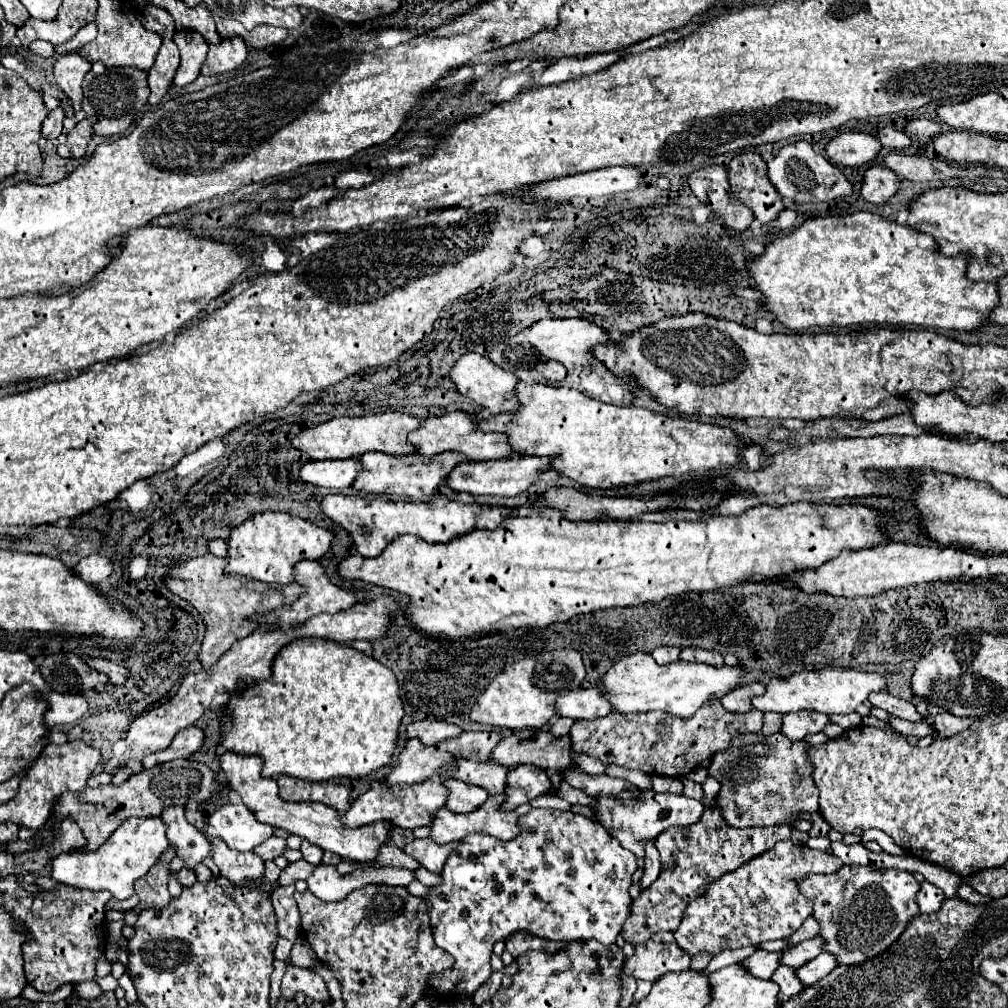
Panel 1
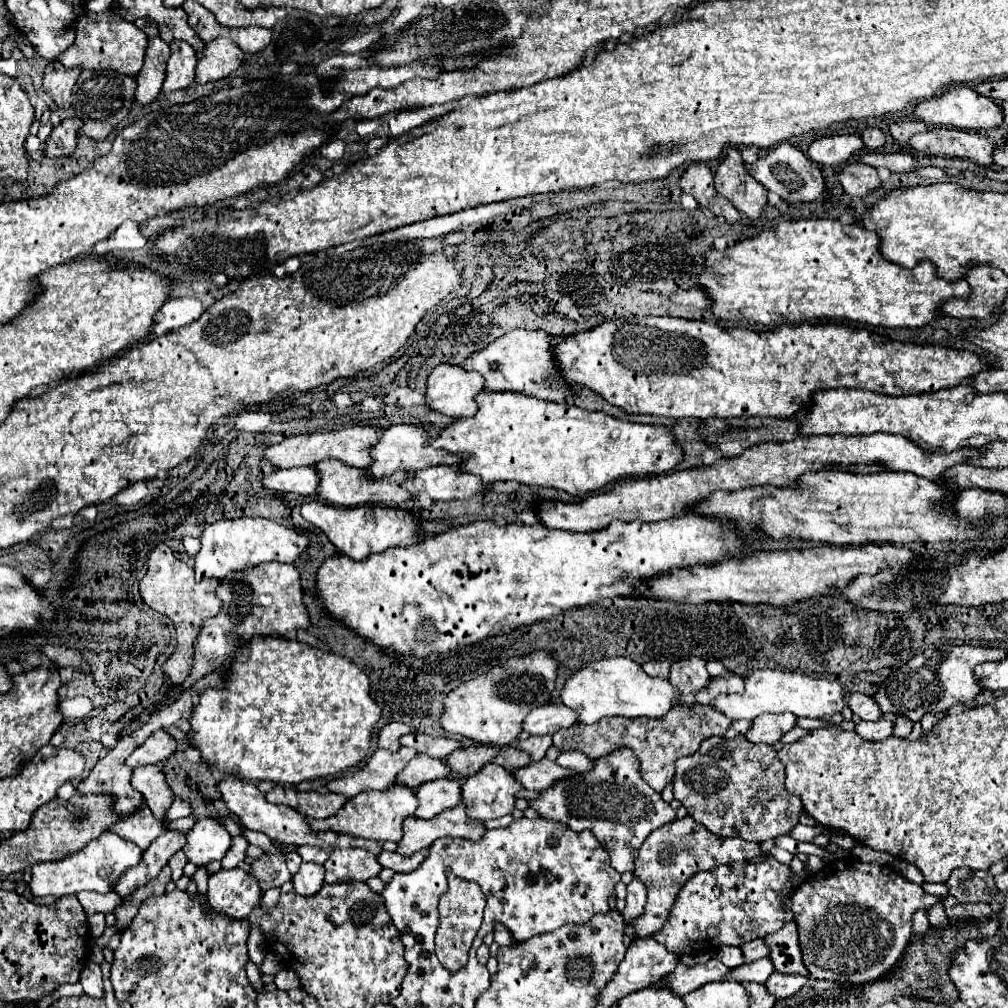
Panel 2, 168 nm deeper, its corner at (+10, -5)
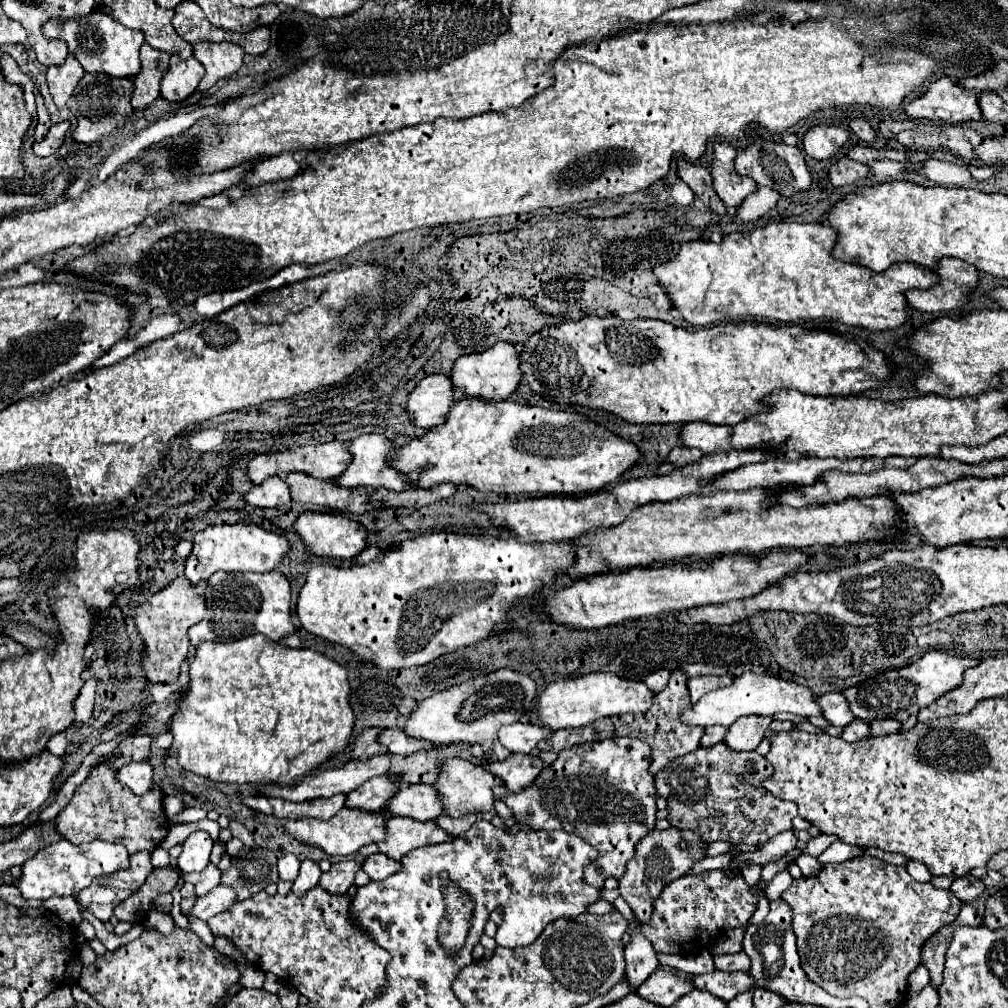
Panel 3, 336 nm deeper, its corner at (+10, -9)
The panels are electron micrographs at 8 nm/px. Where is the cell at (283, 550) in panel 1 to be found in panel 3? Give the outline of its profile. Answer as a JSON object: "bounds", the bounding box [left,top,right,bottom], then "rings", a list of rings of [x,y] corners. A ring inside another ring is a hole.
{"bounds":[185,524,289,584],"rings":[[[221,524],[221,526],[211,526],[211,528],[205,528],[201,532],[195,534],[193,538],[193,552],[189,554],[187,562],[185,562],[185,576],[193,582],[193,584],[199,584],[201,580],[209,580],[217,570],[223,570],[223,572],[271,572],[275,570],[283,556],[289,552],[289,540],[281,534],[275,534],[275,532],[267,532],[263,530],[261,526],[257,524]]]}

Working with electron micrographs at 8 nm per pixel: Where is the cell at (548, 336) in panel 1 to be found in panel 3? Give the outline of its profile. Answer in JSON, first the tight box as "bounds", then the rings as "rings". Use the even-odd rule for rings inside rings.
{"bounds":[451,342,523,400],"rings":[[[497,342],[489,350],[481,354],[469,354],[457,358],[453,372],[451,372],[453,386],[463,388],[469,396],[481,398],[481,400],[507,400],[513,392],[517,392],[523,372],[521,372],[521,360],[519,350],[511,342]]]}

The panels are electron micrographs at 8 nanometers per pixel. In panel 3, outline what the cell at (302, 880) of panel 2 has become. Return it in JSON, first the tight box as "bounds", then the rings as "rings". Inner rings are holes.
{"bounds":[293,860,321,896],"rings":[[[303,860],[299,876],[293,882],[293,894],[295,896],[305,896],[311,888],[315,888],[319,884],[319,878],[321,878],[319,864],[313,862],[313,860]]]}

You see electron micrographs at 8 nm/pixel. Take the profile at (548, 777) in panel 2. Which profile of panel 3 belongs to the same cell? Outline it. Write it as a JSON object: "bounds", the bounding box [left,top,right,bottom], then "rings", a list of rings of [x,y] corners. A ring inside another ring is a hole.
{"bounds":[487,754,549,792],"rings":[[[513,754],[505,762],[495,760],[487,766],[487,770],[493,772],[497,778],[501,778],[511,792],[525,790],[545,768],[549,766],[541,758],[529,754]]]}

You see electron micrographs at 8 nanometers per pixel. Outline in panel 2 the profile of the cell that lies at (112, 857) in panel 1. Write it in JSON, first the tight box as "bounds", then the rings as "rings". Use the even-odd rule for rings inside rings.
{"bounds":[29,832,141,898],"rings":[[[103,832],[99,838],[91,840],[85,848],[79,852],[71,852],[69,856],[55,860],[55,862],[37,862],[31,866],[31,882],[29,890],[35,898],[39,896],[67,896],[67,894],[79,894],[83,890],[93,892],[111,892],[111,884],[133,864],[141,862],[141,848],[137,844],[131,844],[123,840],[121,836],[113,832]]]}

